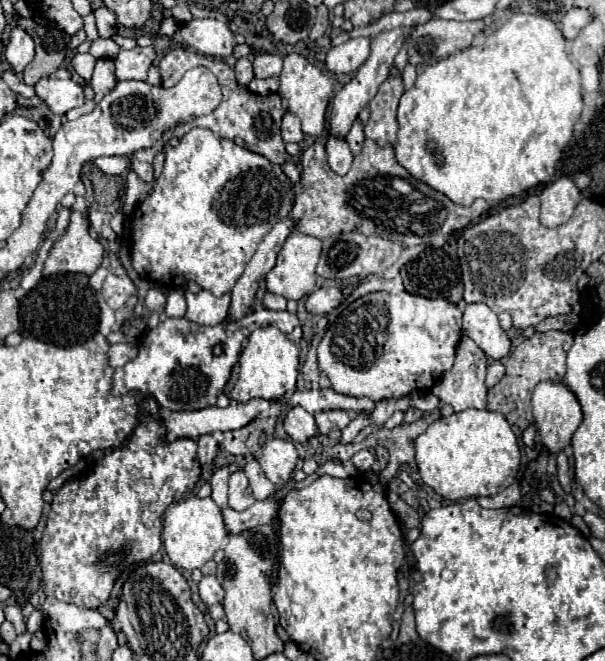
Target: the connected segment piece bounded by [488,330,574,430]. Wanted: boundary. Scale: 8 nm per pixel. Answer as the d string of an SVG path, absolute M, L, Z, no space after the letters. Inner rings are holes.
M548 330L536 332L532 338L524 340L512 354L506 358L506 376L488 390L488 410L500 412L506 416L510 424L516 424L520 430L526 430L534 424L532 418L532 390L538 382L564 382L566 376L566 354L574 344L574 336L562 330Z

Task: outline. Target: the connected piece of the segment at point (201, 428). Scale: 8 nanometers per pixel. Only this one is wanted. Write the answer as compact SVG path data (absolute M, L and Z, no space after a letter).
M250 400L246 404L242 402L230 402L228 408L202 408L196 412L172 412L166 416L166 440L172 442L176 438L198 438L202 434L210 432L226 432L246 426L254 416L270 406L268 400Z

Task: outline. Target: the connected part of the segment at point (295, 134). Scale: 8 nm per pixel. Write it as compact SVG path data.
M286 114L284 116L284 120L282 120L282 138L286 140L286 142L296 142L296 144L300 144L300 142L304 142L304 132L302 132L302 124L300 124L300 120L294 116L294 114Z

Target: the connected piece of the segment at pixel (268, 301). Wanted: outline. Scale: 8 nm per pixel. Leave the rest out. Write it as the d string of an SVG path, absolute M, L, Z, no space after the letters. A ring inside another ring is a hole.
M266 292L266 296L264 296L264 306L270 308L270 310L286 310L286 298L280 296L280 294Z

